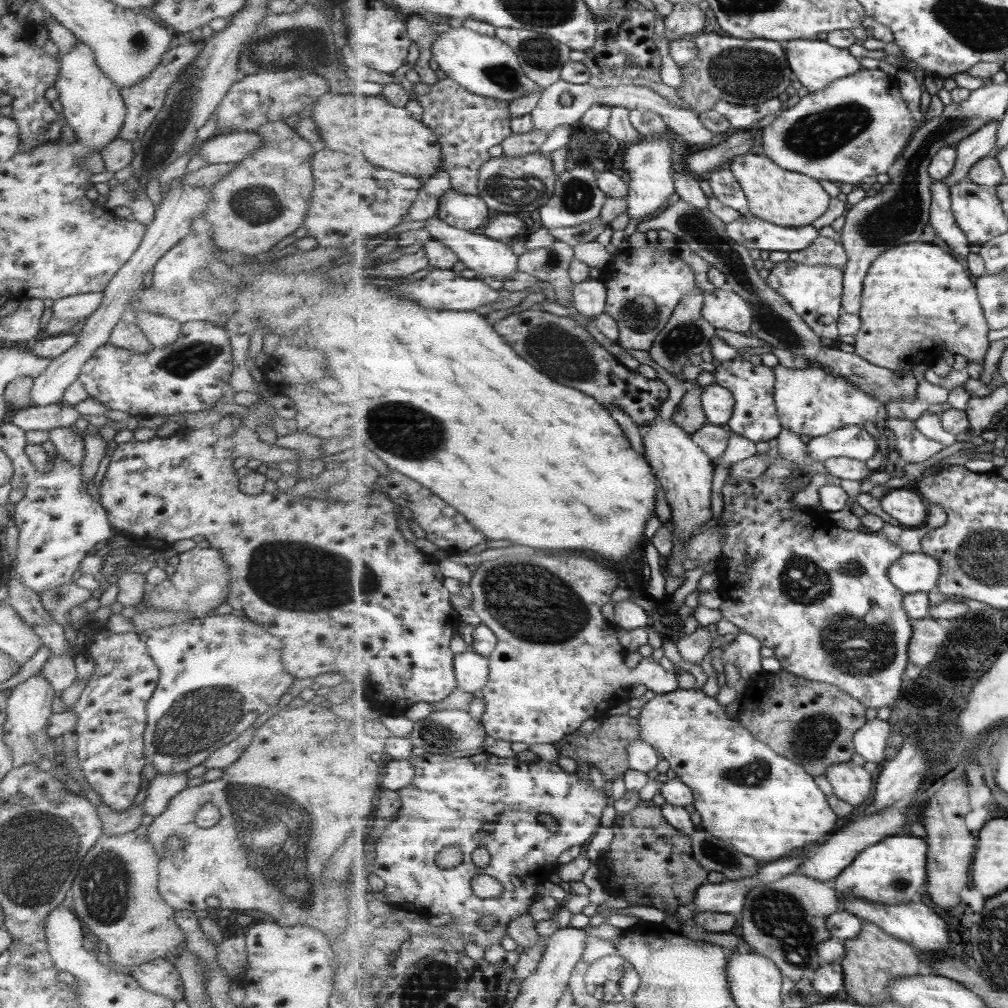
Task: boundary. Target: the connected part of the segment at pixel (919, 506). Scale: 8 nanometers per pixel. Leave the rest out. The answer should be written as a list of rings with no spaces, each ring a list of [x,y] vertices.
[[[911,487],[890,490],[882,497],[882,506],[902,526],[909,528],[924,527],[931,515],[924,498]]]

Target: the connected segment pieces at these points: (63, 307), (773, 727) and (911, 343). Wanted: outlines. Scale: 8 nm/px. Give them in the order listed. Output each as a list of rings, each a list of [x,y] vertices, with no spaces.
[[[103,292],[65,296],[53,302],[52,314],[60,320],[86,319],[100,306],[102,297]]]
[[[783,669],[776,673],[765,671],[756,680],[748,682],[745,688],[738,709],[741,724],[780,756],[786,756],[804,765],[814,776],[827,776],[830,766],[852,762],[854,754],[858,753],[854,735],[868,722],[868,708],[866,704],[862,704],[855,696],[844,692],[838,686],[826,682],[812,682]]]
[[[916,241],[903,244],[898,248],[891,248],[882,254],[870,274],[865,280],[863,305],[860,316],[863,318],[862,332],[855,342],[855,353],[870,362],[900,371],[903,374],[912,373],[912,370],[922,363],[925,352],[950,351],[962,354],[971,362],[984,364],[990,352],[990,326],[987,314],[979,296],[979,290],[972,280],[968,268],[954,254],[934,243]]]

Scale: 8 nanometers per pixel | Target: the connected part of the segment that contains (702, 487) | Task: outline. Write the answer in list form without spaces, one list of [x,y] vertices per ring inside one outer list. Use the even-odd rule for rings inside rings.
[[[659,416],[656,420],[651,420],[645,432],[647,458],[655,469],[672,508],[675,534],[688,540],[685,542],[684,550],[688,556],[689,541],[700,532],[700,528],[704,528],[710,520],[715,519],[712,510],[714,472],[716,472],[713,457],[694,440],[692,434],[680,428],[672,418],[665,420]]]

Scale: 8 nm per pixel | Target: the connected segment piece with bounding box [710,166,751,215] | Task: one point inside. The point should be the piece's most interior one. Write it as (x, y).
(729, 190)

